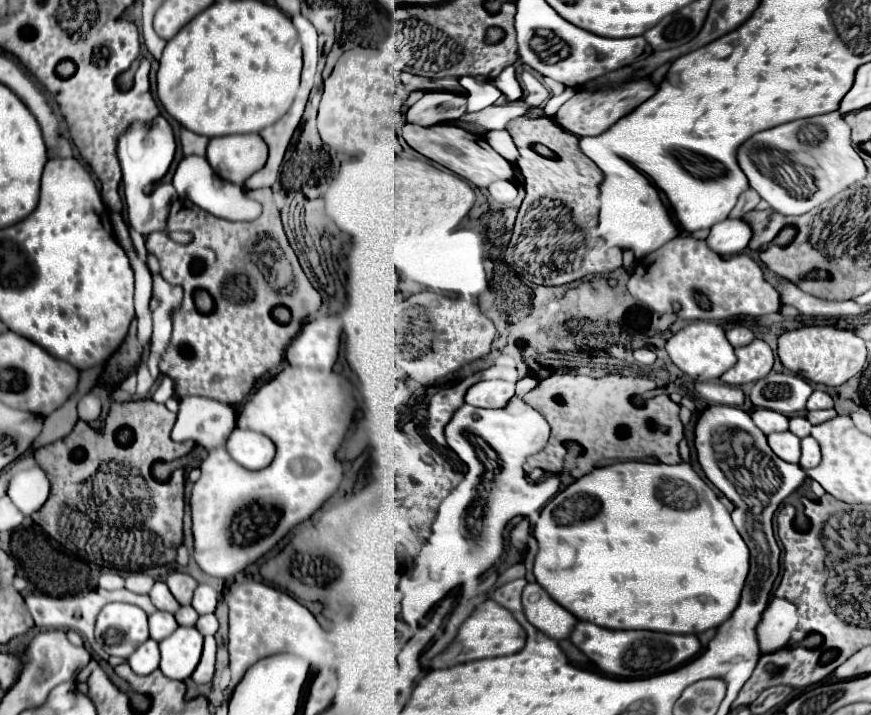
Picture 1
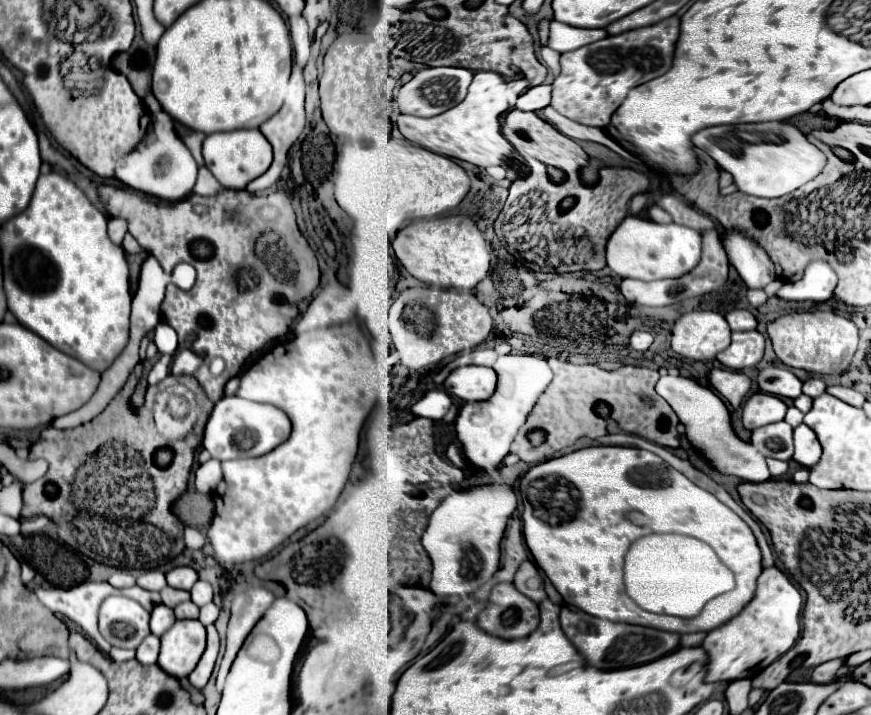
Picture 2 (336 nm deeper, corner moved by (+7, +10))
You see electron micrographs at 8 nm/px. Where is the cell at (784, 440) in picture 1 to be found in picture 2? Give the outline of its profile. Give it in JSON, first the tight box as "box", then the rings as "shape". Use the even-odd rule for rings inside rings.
{"box":[751,421,793,461],"shape":[[[785,421],[759,427],[751,433],[751,445],[765,457],[789,461],[793,455],[793,427]]]}

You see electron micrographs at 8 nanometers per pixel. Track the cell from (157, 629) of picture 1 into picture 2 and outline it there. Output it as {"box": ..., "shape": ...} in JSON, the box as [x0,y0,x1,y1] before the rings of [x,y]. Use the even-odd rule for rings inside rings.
{"box":[151,605,175,635],"shape":[[[157,605],[153,611],[151,611],[151,633],[153,635],[163,635],[173,623],[175,623],[175,615],[173,615],[173,609],[165,607],[165,605]]]}

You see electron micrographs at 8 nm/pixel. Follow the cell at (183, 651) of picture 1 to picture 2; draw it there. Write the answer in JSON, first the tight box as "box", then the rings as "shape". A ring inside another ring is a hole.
{"box":[159,621,205,677],"shape":[[[177,621],[161,637],[159,667],[171,677],[187,677],[205,651],[205,627],[199,621]]]}

